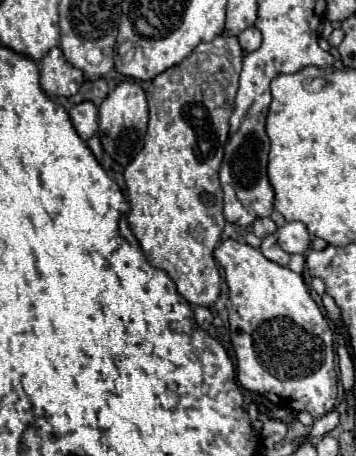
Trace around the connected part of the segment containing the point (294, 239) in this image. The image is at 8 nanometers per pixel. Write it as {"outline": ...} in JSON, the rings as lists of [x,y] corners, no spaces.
{"outline":[[[300,221],[284,223],[276,231],[276,237],[282,249],[286,249],[286,253],[306,253],[310,249],[310,233]]]}

